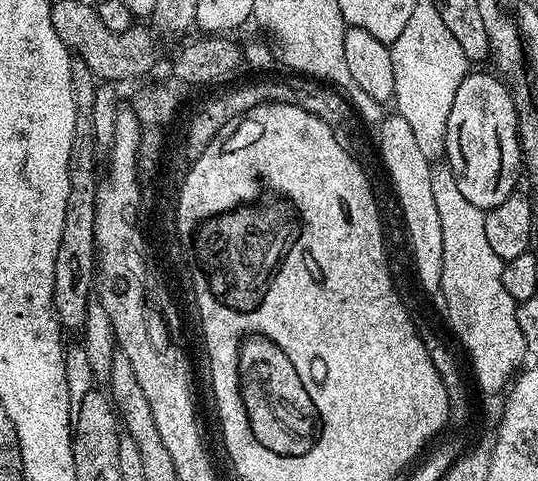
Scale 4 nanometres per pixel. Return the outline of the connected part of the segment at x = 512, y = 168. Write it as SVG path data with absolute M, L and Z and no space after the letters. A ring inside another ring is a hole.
M469 72L462 79L462 87L458 87L454 95L454 103L450 106L450 119L446 119L446 165L457 180L458 188L474 207L487 211L498 207L502 199L517 192L516 180L522 177L522 154L520 151L520 131L518 128L518 101L504 85L495 72Z

